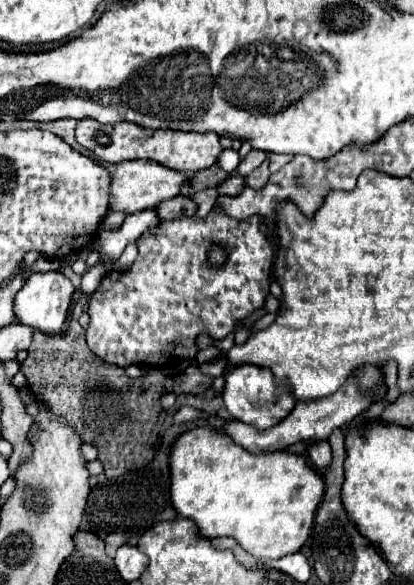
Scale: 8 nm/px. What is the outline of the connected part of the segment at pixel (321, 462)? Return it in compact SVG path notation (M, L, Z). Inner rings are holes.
M326 439L320 441L320 443L314 443L314 445L310 447L310 461L312 461L318 469L326 469L328 463L330 463L330 457L332 457L332 453L330 453L330 445L328 445Z

